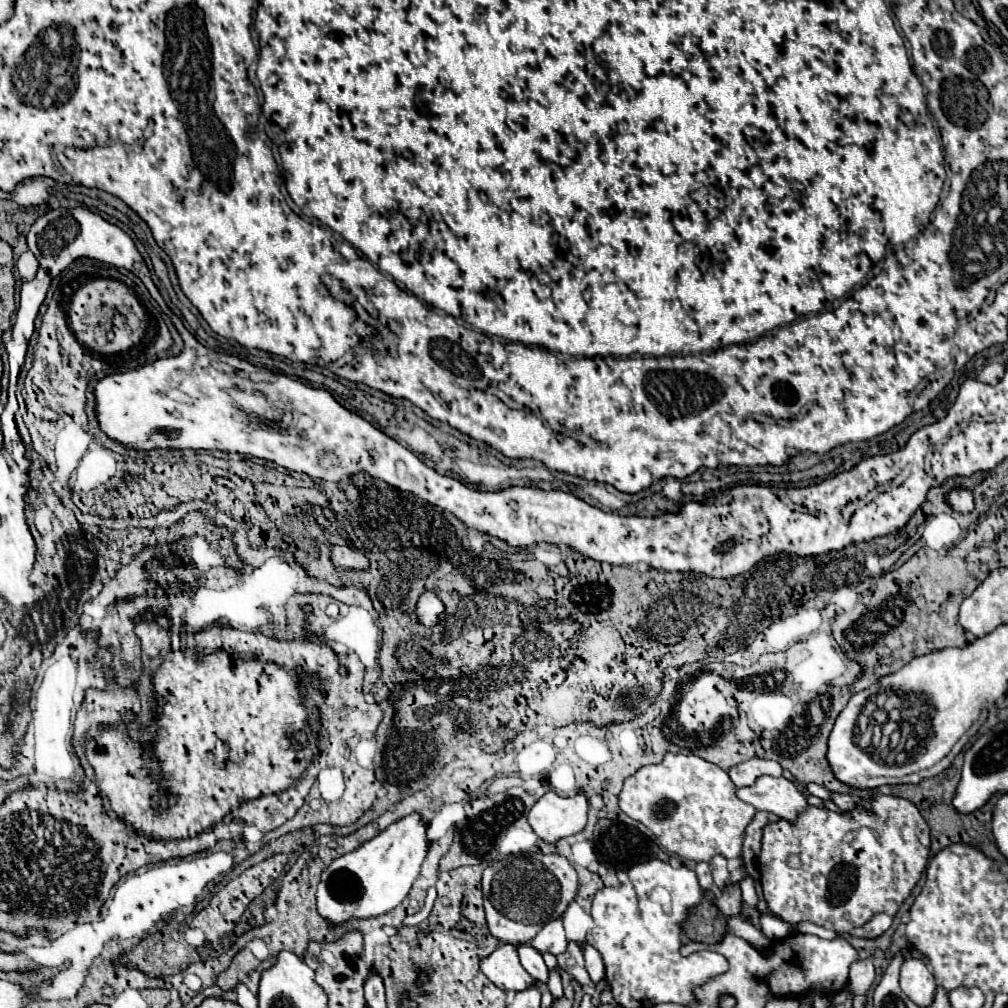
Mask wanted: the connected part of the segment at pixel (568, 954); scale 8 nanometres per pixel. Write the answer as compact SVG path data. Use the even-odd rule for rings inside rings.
M569 942L567 950L563 954L557 956L557 962L559 962L559 968L569 972L575 980L579 980L583 984L584 992L590 996L594 994L595 984L591 981L587 970L585 970L585 964L583 964L583 952L577 944Z

